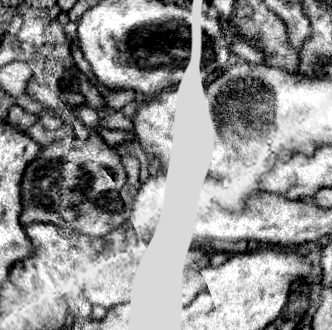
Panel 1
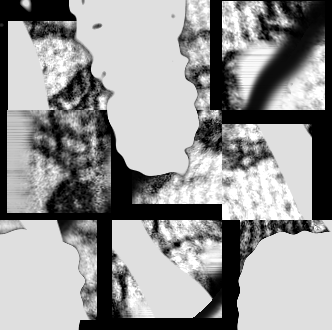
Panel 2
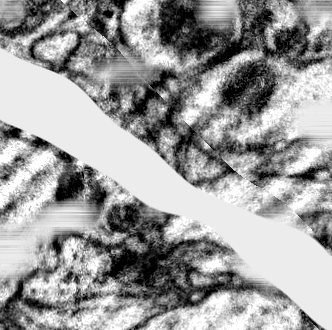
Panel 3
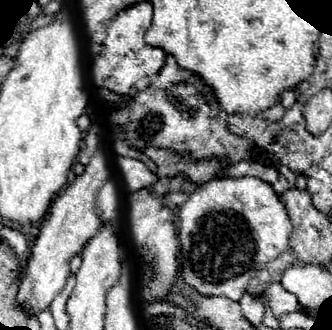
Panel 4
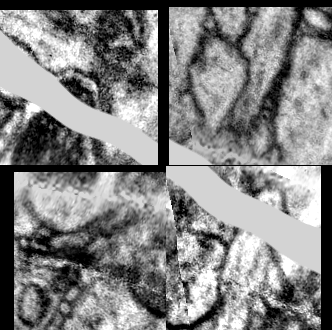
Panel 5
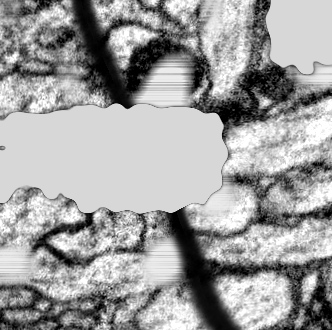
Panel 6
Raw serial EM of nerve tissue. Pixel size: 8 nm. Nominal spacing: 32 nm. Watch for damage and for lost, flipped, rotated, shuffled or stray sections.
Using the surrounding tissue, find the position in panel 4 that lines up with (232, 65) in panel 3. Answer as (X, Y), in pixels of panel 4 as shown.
(168, 261)

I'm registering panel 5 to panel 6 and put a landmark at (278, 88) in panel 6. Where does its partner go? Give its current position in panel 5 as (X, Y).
(120, 24)

